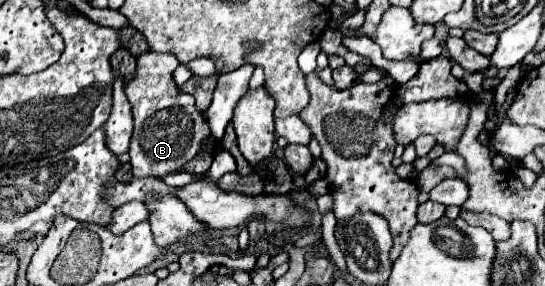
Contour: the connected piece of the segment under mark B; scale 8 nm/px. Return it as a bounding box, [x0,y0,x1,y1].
[125,52,215,178]

